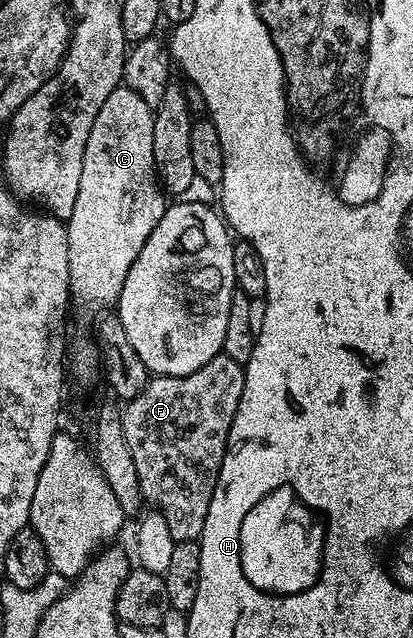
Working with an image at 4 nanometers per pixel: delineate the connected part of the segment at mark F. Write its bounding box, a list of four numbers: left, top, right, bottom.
[119,354,245,541]

